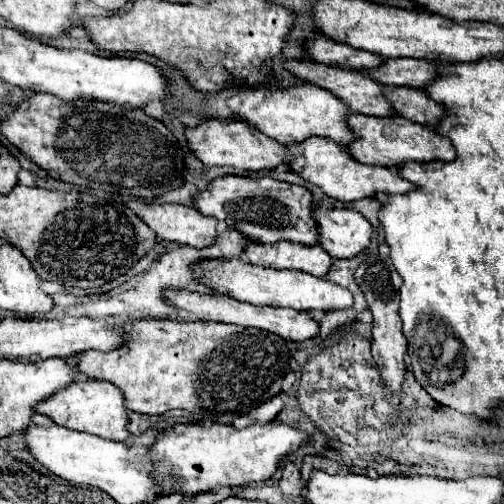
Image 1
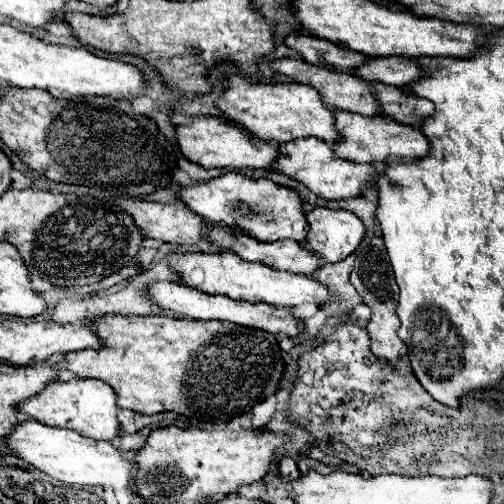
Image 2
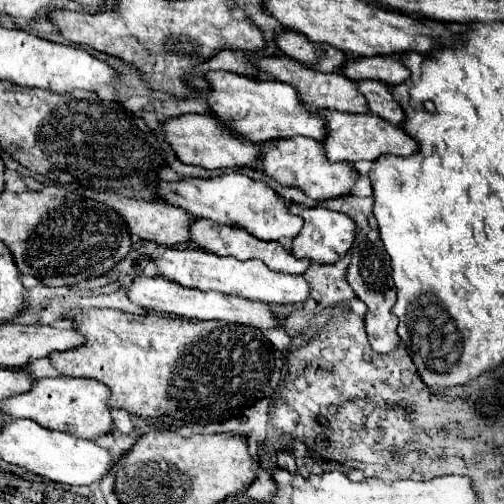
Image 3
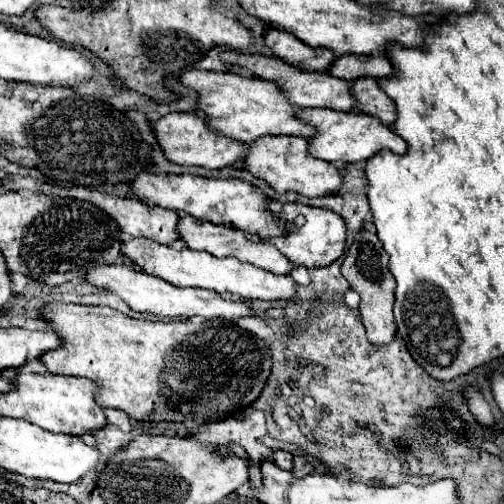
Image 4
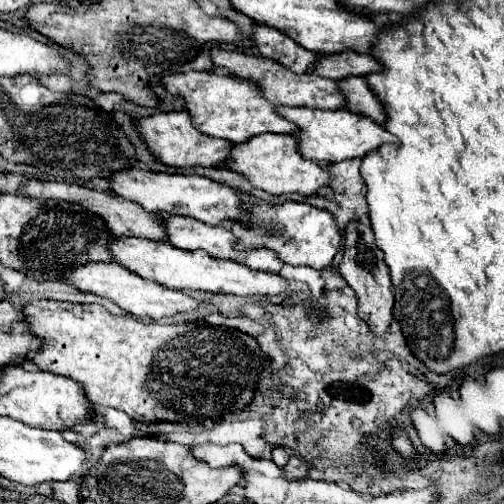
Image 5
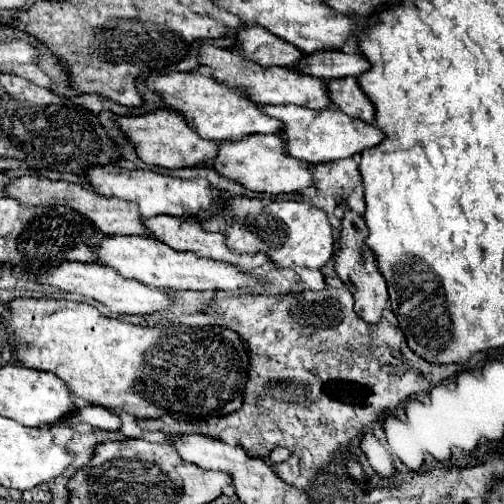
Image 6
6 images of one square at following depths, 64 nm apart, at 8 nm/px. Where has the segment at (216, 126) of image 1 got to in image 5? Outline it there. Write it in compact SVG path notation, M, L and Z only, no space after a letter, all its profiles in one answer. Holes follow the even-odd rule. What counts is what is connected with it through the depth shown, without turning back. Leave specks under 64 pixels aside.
M178 110L178 112L160 112L154 116L146 116L146 118L136 118L134 126L138 130L138 134L142 136L142 140L146 142L148 152L160 160L166 166L174 166L174 168L186 168L186 166L220 166L228 154L232 144L228 140L222 138L212 138L206 136L202 132L198 132L192 124L192 118L186 110Z

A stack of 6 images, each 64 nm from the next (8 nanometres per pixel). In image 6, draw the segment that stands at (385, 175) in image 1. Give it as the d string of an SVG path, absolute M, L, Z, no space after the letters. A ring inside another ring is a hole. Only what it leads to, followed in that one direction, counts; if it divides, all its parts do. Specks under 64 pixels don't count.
M252 134L244 136L242 140L224 140L218 146L216 158L212 160L212 168L226 180L238 182L252 192L266 192L272 196L290 194L312 186L314 176L308 164L292 156L286 156L282 148L284 142L280 140L278 134Z

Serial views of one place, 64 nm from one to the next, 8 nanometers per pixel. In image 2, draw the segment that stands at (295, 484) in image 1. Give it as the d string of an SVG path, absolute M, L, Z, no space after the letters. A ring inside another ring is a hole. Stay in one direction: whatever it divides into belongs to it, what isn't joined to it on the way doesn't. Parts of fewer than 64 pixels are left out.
M282 458L280 460L280 476L284 482L288 480L298 480L300 478L300 472L298 472L298 466L292 458Z

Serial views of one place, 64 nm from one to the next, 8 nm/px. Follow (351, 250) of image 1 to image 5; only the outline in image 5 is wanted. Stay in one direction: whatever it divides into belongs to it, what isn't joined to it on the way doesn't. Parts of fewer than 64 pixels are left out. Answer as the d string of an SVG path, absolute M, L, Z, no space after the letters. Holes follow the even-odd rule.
M260 202L252 206L244 204L244 208L252 212L252 228L244 228L244 224L236 222L232 224L232 234L240 240L240 248L270 248L284 264L290 266L310 266L322 270L332 264L340 246L340 232L330 212L306 202L282 202L276 206Z

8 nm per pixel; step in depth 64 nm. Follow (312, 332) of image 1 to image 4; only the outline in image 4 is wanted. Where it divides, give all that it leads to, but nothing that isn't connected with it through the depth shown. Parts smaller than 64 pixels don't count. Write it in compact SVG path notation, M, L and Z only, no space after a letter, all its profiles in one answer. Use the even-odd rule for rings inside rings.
M122 262L116 264L100 264L100 268L92 268L84 280L100 290L108 290L116 294L120 300L124 300L132 310L142 314L152 314L158 318L174 318L174 316L202 316L202 318L224 318L224 320L238 320L242 316L254 316L254 310L246 306L244 302L222 298L218 292L200 290L200 288L176 288L156 276L148 276L144 272L136 272Z

